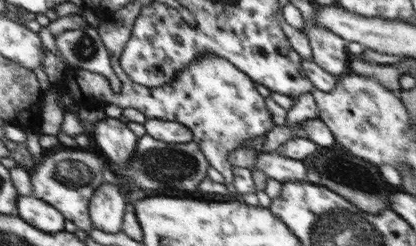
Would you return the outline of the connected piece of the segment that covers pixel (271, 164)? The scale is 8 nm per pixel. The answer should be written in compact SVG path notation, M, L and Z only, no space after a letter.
M278 152L259 153L254 168L264 172L268 178L281 183L307 181L305 161L287 158Z

